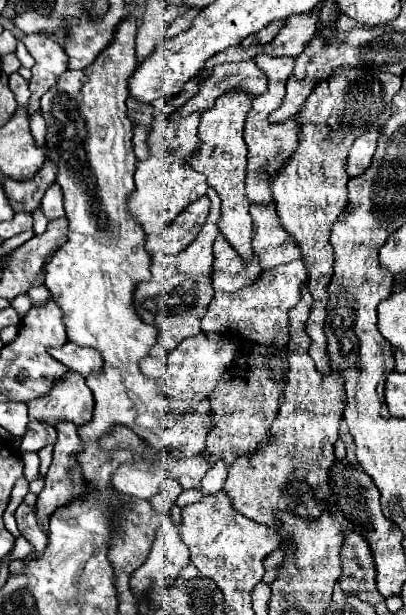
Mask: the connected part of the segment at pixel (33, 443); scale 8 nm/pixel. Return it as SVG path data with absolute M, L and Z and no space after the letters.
M29 421L27 433L21 443L21 453L27 451L39 451L45 445L53 445L57 441L57 433L51 425L41 423L41 421Z

